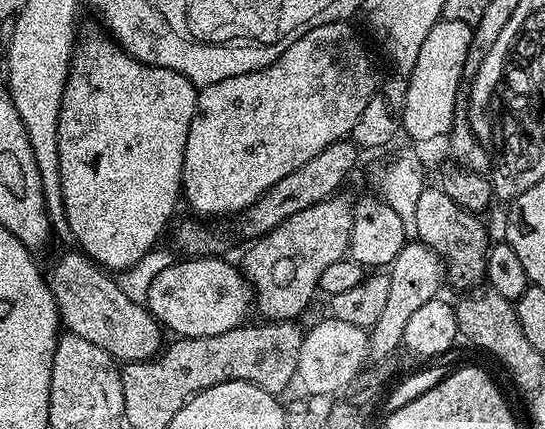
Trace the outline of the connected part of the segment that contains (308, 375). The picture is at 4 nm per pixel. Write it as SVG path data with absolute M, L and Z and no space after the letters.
M331 315L322 316L315 324L304 330L299 347L299 363L296 380L318 399L322 392L329 397L330 390L336 388L349 389L352 381L361 373L369 356L369 334L363 327L354 327L351 323L343 323L343 319L335 319Z

